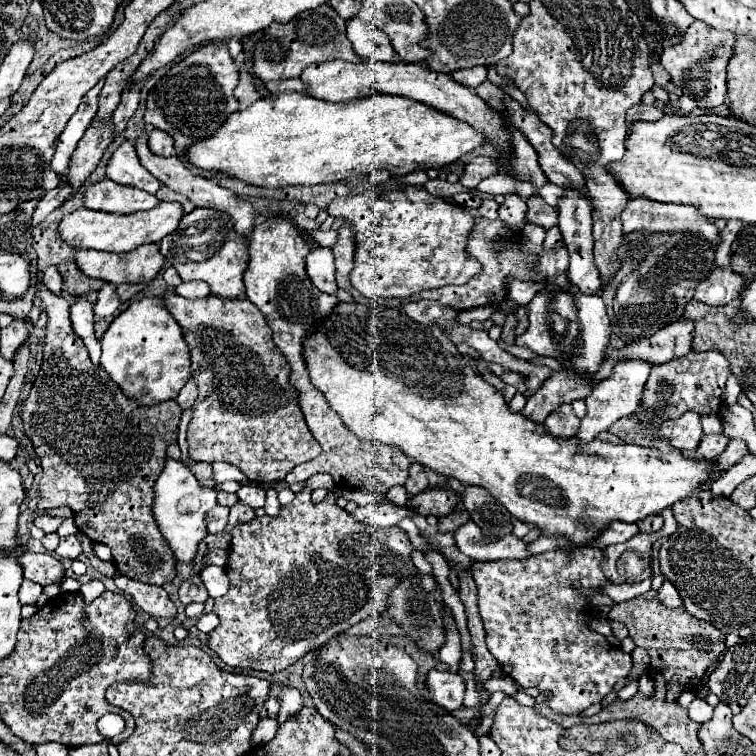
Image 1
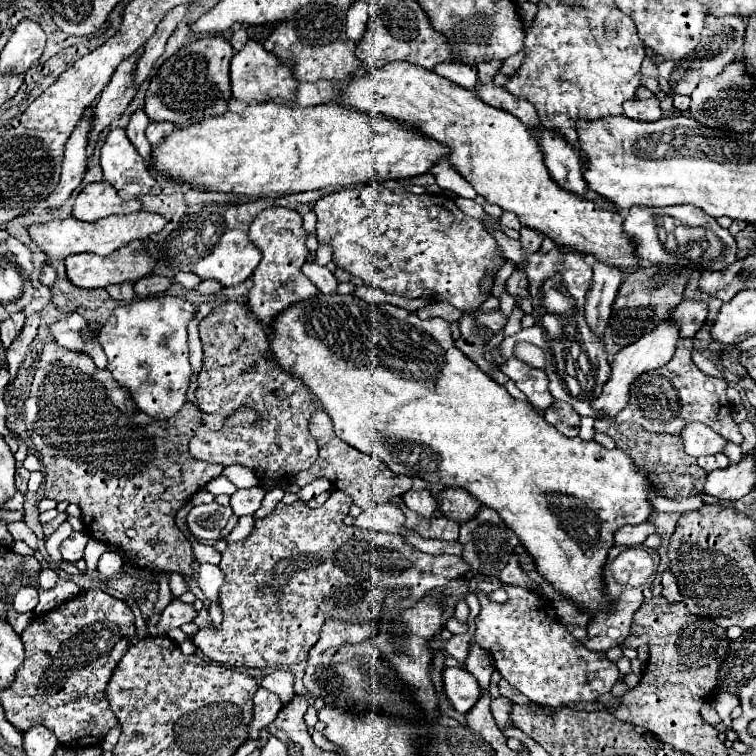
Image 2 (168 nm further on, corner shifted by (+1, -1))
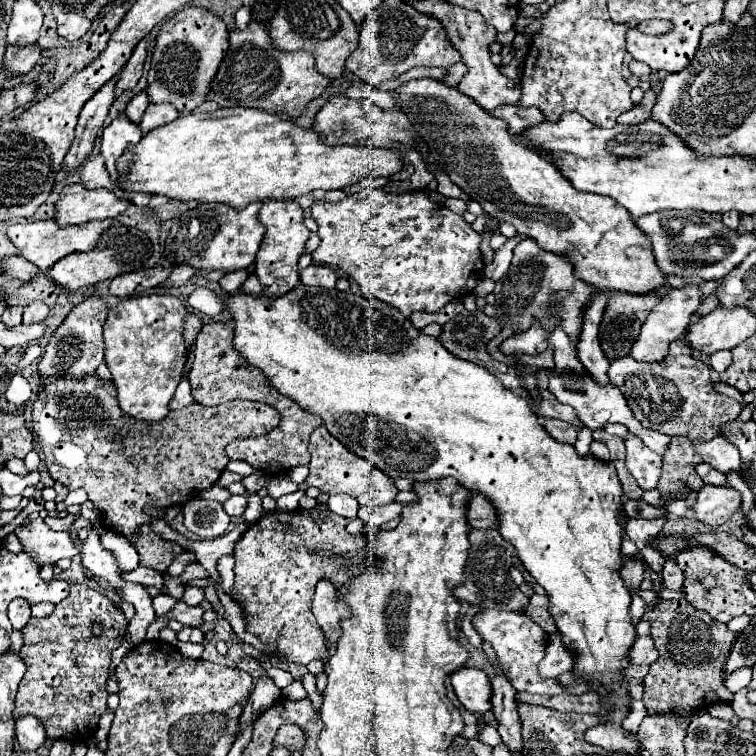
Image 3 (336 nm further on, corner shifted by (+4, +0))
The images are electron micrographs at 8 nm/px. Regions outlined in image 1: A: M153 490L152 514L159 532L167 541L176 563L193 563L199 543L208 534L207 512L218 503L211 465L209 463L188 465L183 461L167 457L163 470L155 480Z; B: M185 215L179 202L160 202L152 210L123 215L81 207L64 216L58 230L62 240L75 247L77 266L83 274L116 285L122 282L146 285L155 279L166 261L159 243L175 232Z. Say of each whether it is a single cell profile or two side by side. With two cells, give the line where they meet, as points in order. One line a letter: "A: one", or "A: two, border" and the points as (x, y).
A: two, border (189, 465), (188, 468), (203, 485), (213, 487)
B: two, border (158, 243), (142, 243), (129, 251), (119, 252), (91, 248), (76, 249)

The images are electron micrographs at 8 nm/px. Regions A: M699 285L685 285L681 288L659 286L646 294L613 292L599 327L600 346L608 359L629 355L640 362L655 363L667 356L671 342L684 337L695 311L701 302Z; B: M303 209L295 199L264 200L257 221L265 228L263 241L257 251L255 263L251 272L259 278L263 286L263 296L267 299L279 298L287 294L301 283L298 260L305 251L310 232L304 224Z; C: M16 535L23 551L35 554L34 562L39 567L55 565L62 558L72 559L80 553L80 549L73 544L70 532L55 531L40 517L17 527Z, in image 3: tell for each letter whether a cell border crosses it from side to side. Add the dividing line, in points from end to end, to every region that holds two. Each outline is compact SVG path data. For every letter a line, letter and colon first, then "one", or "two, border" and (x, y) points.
A: two, border (670, 289), (642, 321), (639, 333), (630, 346), (628, 354)
B: one
C: one

